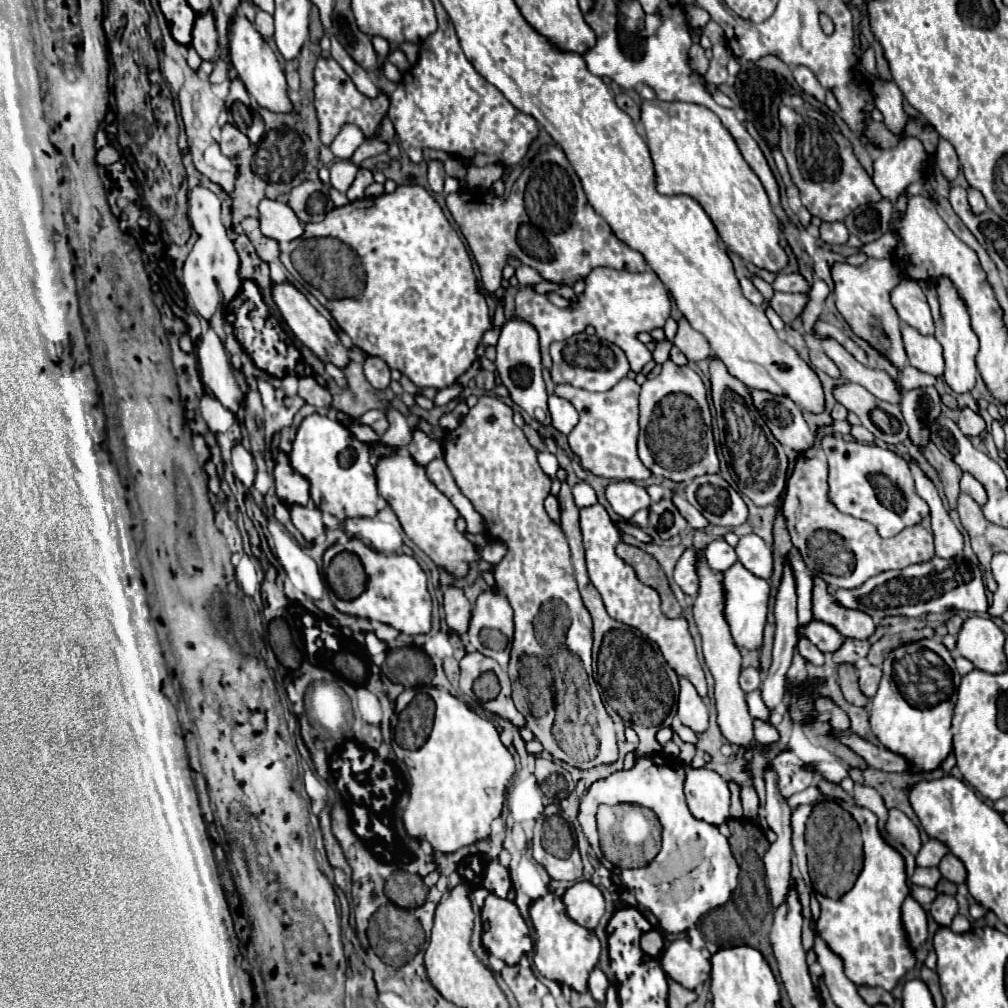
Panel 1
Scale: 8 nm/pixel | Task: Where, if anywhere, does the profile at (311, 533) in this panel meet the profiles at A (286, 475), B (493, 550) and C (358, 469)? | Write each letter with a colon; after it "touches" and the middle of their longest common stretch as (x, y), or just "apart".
A: touches (299, 504)
B: apart
C: touches (316, 506)

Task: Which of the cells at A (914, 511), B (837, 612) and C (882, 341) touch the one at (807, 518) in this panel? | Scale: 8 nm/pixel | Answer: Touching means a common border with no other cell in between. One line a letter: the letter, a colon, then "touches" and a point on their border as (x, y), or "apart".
A: touches (846, 512)
B: touches (823, 580)
C: apart

